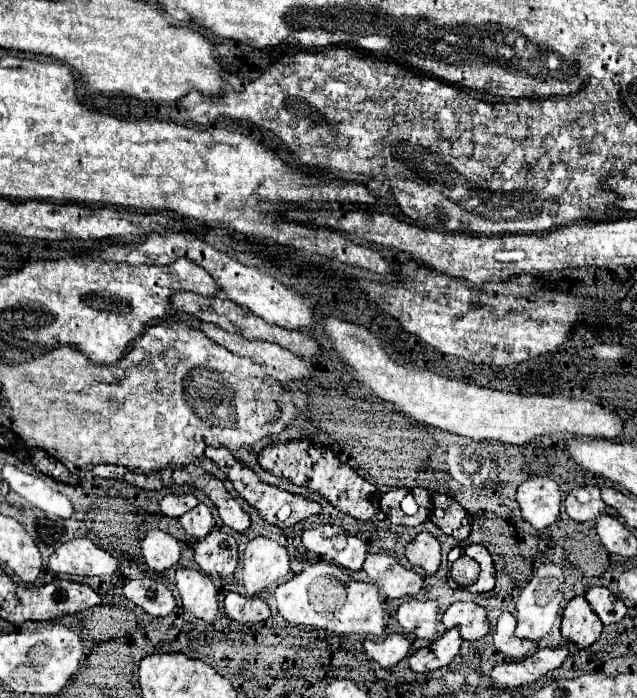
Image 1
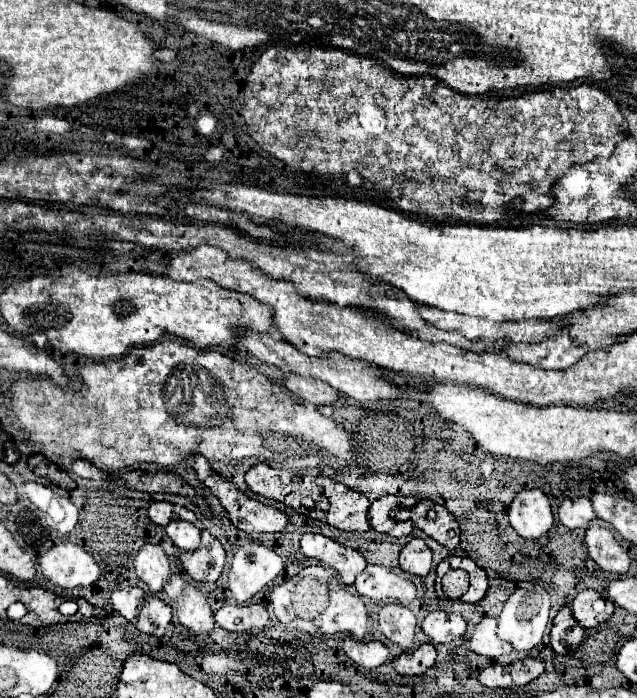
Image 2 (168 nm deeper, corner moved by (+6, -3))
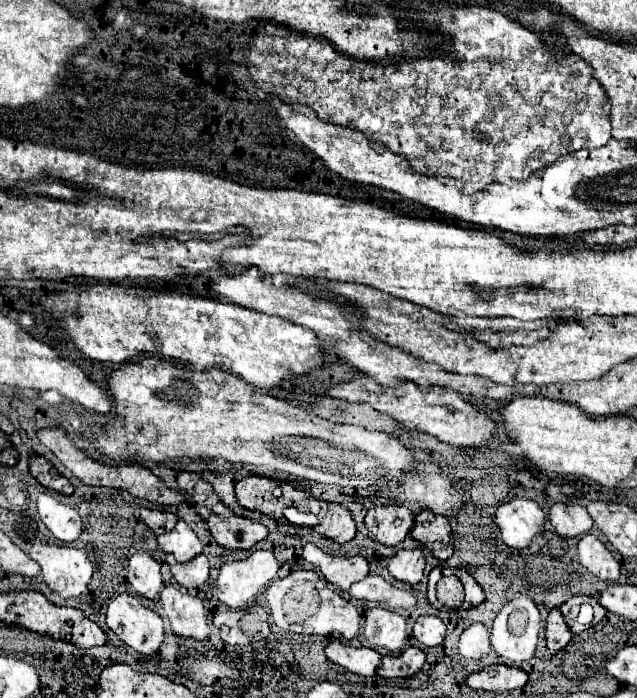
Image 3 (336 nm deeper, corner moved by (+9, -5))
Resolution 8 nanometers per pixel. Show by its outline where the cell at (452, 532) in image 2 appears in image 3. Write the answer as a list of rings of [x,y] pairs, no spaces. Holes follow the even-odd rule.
[[[422,510],[414,518],[412,538],[430,548],[430,552],[438,560],[448,560],[452,556],[452,530],[450,522],[444,516],[432,514],[430,510]]]

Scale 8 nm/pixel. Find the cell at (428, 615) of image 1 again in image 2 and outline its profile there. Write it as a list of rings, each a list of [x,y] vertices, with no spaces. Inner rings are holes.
[[[387,604],[379,612],[379,628],[381,632],[401,648],[411,648],[417,628],[417,616],[401,604]]]

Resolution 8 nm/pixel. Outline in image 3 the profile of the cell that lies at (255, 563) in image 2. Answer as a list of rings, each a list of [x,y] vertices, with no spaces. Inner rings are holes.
[[[256,550],[246,560],[234,560],[220,568],[216,580],[218,600],[232,610],[246,604],[278,574],[278,560],[272,550]]]

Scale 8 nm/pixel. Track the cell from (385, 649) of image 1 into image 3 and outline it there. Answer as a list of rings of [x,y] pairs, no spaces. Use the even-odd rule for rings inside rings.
[[[330,640],[324,654],[330,662],[360,676],[374,676],[382,658],[378,652],[370,648],[350,648],[340,644],[340,640]]]

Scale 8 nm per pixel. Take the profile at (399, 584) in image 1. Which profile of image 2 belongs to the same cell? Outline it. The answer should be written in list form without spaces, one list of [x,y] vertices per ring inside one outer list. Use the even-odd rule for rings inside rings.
[[[367,564],[365,570],[357,576],[355,588],[361,596],[367,596],[375,602],[397,602],[409,606],[415,600],[415,584],[403,578],[401,574],[377,566],[377,564]]]

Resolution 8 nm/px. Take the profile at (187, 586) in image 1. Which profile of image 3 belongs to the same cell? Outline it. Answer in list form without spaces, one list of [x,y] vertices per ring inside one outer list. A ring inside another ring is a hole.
[[[166,586],[160,594],[160,602],[176,636],[196,640],[208,636],[208,618],[200,598],[184,594],[174,586]]]

